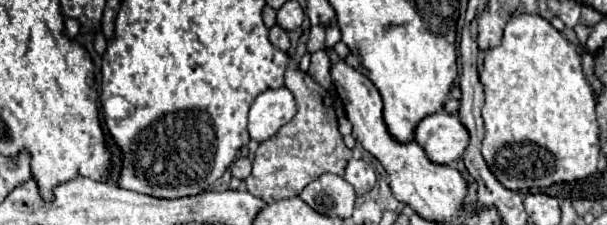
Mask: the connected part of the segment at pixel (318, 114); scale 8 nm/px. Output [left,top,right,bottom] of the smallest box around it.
[246,32,352,202]

